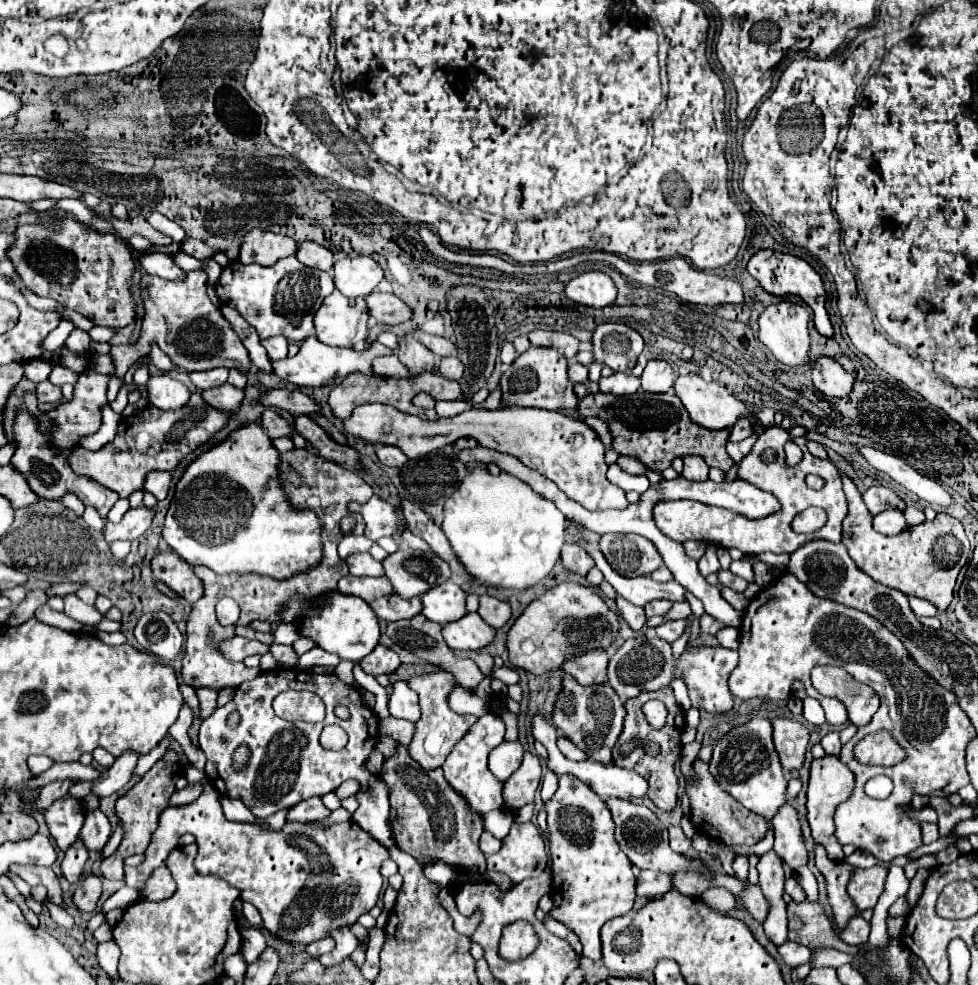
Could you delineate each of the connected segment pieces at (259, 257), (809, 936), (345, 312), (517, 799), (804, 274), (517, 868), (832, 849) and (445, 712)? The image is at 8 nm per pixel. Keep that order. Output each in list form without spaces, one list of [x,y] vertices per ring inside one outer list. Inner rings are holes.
[[[253,228],[243,238],[239,260],[243,264],[257,262],[261,266],[273,266],[279,258],[287,258],[287,256],[295,254],[297,248],[299,248],[297,242],[289,236]]]
[[[791,902],[787,912],[789,912],[789,940],[803,944],[809,950],[819,948],[847,950],[841,938],[835,934],[835,926],[827,918],[819,902],[805,902],[805,904]]]
[[[337,288],[315,314],[315,336],[329,346],[355,348],[367,340],[369,310],[363,298],[349,300]]]
[[[525,752],[519,770],[503,784],[503,802],[507,810],[517,810],[533,802],[535,790],[541,778],[539,758],[531,752]]]
[[[761,250],[761,252],[757,252],[757,254],[749,260],[747,270],[749,270],[751,276],[755,276],[755,278],[761,282],[761,286],[763,286],[767,292],[771,292],[771,294],[775,294],[775,296],[779,296],[779,298],[783,298],[783,296],[799,296],[799,298],[801,298],[805,304],[809,304],[809,306],[813,308],[813,312],[815,312],[813,322],[815,322],[817,332],[819,332],[821,336],[825,336],[825,338],[833,338],[833,326],[831,326],[829,314],[827,314],[827,310],[825,310],[827,292],[825,292],[825,288],[823,288],[823,280],[821,280],[821,276],[819,276],[805,260],[801,260],[801,258],[797,258],[797,256],[791,256],[791,254],[781,254],[781,252],[773,252],[773,250]]]
[[[513,824],[511,832],[501,840],[501,850],[487,856],[487,870],[507,874],[515,884],[525,878],[539,876],[548,864],[545,842],[539,830],[527,824]]]
[[[825,756],[825,758],[815,758],[811,764],[811,778],[809,778],[809,790],[807,790],[807,810],[809,810],[809,824],[811,832],[817,844],[821,844],[829,858],[835,862],[843,860],[843,846],[835,838],[835,824],[833,824],[833,812],[835,808],[845,802],[851,796],[851,790],[855,788],[855,776],[847,766],[837,756]]]
[[[437,670],[433,674],[423,674],[407,680],[409,688],[419,694],[419,706],[421,706],[421,718],[415,722],[415,738],[407,746],[409,756],[423,766],[423,770],[435,770],[443,766],[447,754],[453,750],[453,746],[469,732],[469,728],[477,722],[471,714],[457,714],[449,708],[447,696],[455,686],[459,686],[457,678],[449,670]]]

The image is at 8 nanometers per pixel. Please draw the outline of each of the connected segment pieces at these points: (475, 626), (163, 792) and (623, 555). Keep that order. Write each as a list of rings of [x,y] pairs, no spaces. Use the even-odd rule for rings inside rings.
[[[467,612],[459,622],[443,626],[443,638],[451,650],[481,650],[495,640],[495,628],[485,624],[477,612]]]
[[[159,760],[143,778],[139,778],[139,782],[125,794],[117,800],[117,816],[125,822],[125,838],[123,838],[123,844],[117,848],[117,852],[109,858],[103,860],[101,864],[101,872],[105,878],[109,880],[123,880],[125,878],[125,870],[123,870],[123,860],[127,856],[133,856],[133,854],[143,854],[149,846],[149,840],[151,840],[151,834],[157,830],[157,818],[159,814],[167,808],[167,800],[169,796],[173,794],[175,790],[175,782],[177,778],[183,774],[183,766],[181,764],[173,764],[173,762],[165,762],[165,760]]]
[[[605,534],[599,548],[611,568],[623,576],[647,576],[663,566],[653,542],[637,534]]]

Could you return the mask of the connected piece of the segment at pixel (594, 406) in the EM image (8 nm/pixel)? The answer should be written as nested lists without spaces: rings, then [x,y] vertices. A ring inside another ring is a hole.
[[[635,392],[631,396],[621,396],[621,400],[613,394],[591,394],[579,402],[579,412],[583,416],[597,416],[609,424],[613,434],[613,450],[617,454],[627,454],[639,458],[647,468],[663,472],[671,466],[673,458],[683,458],[689,454],[701,456],[709,468],[721,468],[729,472],[731,456],[725,450],[727,430],[707,430],[695,422],[691,422],[685,406],[673,392],[651,394],[651,392]],[[621,414],[631,414],[631,424],[621,418]]]

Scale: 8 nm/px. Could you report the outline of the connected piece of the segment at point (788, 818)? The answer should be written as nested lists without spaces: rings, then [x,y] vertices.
[[[787,802],[773,818],[773,849],[793,870],[809,862],[809,852],[803,842],[797,810]]]

